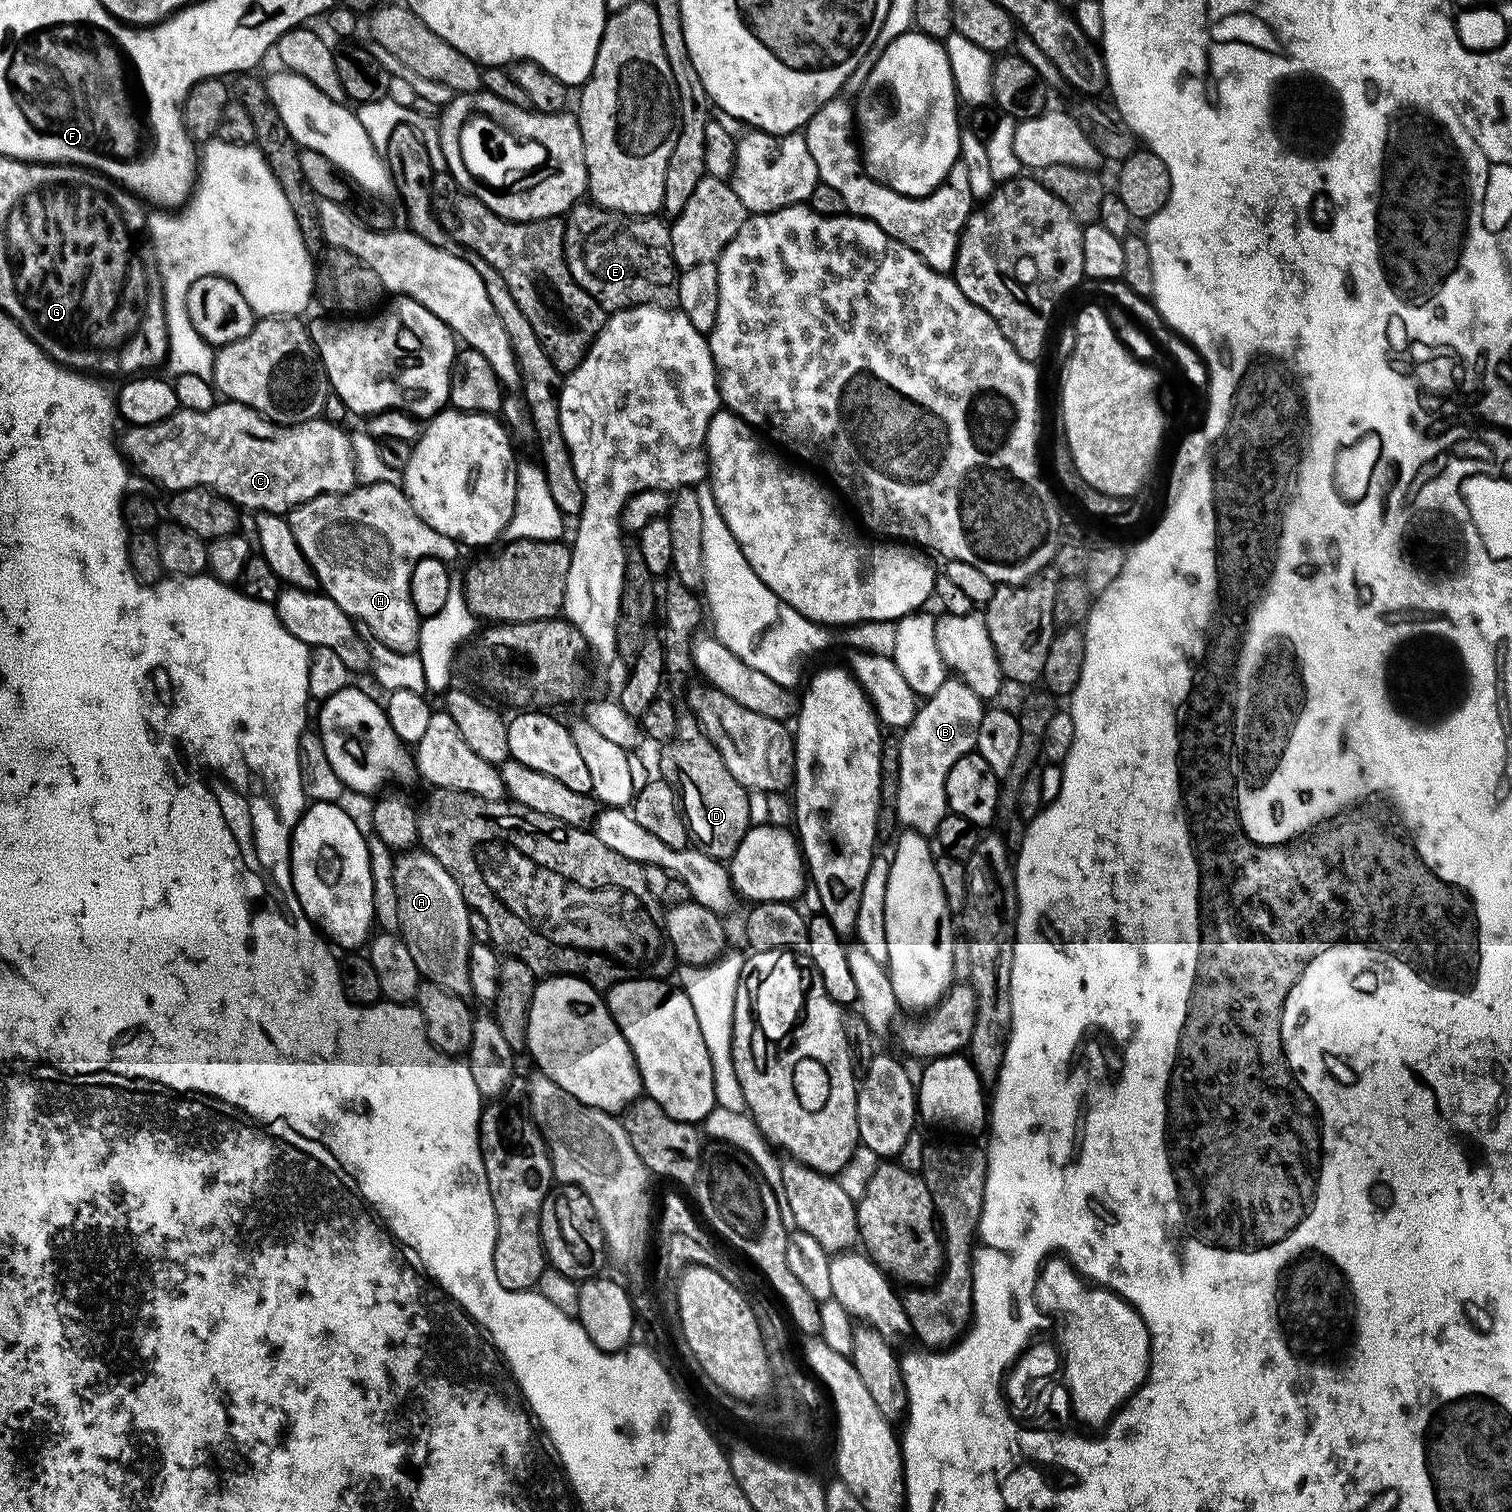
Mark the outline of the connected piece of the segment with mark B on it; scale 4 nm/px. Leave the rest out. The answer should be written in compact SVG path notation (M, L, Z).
M945 678L942 686L938 686L938 690L934 690L934 694L917 707L916 717L903 729L900 736L900 781L896 819L905 829L932 834L935 833L938 822L942 822L942 818L948 815L946 774L950 774L950 766L954 766L958 758L975 749L978 726L985 711L985 701L981 700L978 694L974 694L967 682L959 678Z

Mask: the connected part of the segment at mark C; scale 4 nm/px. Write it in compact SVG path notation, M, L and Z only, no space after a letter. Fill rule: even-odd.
M218 402L208 412L178 410L164 420L128 426L124 444L122 440L122 452L135 471L137 468L142 475L157 480L162 487L169 488L169 493L186 488L210 488L241 509L256 508L257 513L284 514L321 496L343 494L357 487L351 435L324 419L308 420L305 424L276 424L244 404Z

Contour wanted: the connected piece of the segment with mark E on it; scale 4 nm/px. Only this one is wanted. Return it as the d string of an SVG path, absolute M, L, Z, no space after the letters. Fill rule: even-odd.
M580 202L573 207L572 211L567 213L566 219L564 220L564 257L566 258L566 266L570 270L570 274L574 278L574 282L578 282L582 286L582 290L586 290L588 293L593 296L594 294L618 294L620 298L636 298L636 305L642 304L642 298L646 296L646 292L652 296L652 298L656 298L656 303L659 300L668 300L672 303L673 306L679 305L680 299L678 298L678 269L676 263L674 262L674 254L672 253L672 248L654 248L652 250L652 246L644 246L642 242L636 242L636 236L634 236L634 232L630 230L630 222L624 222L624 216L622 217L622 222L618 222L618 224L612 224L612 226L608 226L608 228L604 228L602 230L602 226L598 228L598 230L594 230L594 232L582 232L580 230L580 224L584 224L586 228L590 226L590 222L586 222L586 202ZM658 260L660 262L666 262L666 266L668 268L660 268L660 266L656 266L658 264Z

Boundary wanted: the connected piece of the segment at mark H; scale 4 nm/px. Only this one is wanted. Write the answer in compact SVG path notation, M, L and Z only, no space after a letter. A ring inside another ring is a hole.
M352 564L348 568L340 566L332 572L336 580L324 580L321 576L317 585L321 591L337 605L344 613L359 623L364 622L377 643L382 643L400 653L415 653L420 639L421 617L414 608L410 598L410 580L404 580L404 568L392 568L384 574L368 574L364 568ZM402 625L410 626L412 642L407 645L402 640Z

